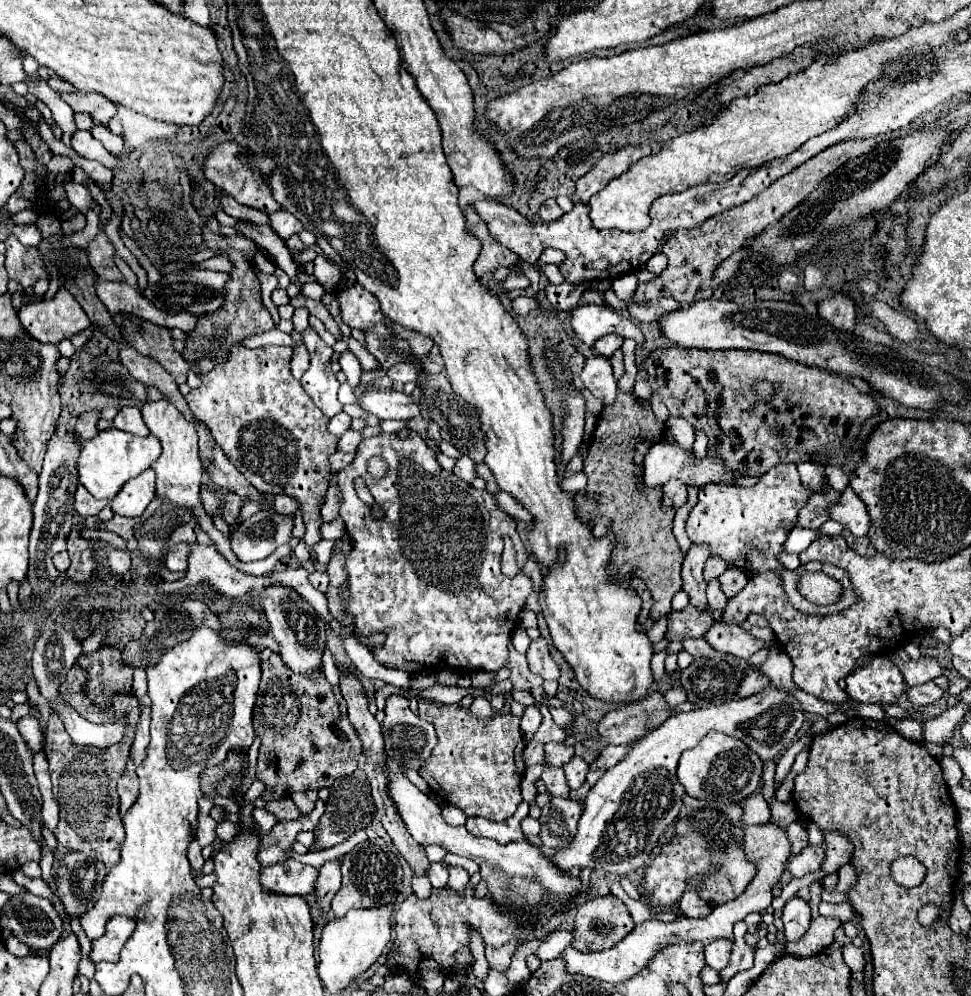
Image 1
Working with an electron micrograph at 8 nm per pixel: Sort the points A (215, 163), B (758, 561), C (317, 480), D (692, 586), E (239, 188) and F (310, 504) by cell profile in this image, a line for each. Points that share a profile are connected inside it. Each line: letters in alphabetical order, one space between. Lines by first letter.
A E
B
C F
D

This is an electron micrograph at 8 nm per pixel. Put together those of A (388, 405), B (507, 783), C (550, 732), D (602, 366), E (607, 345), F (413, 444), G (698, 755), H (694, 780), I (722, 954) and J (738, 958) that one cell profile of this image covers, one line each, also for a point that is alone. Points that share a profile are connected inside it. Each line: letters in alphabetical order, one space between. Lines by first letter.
A
B
C
D
E
F
G H
I
J

